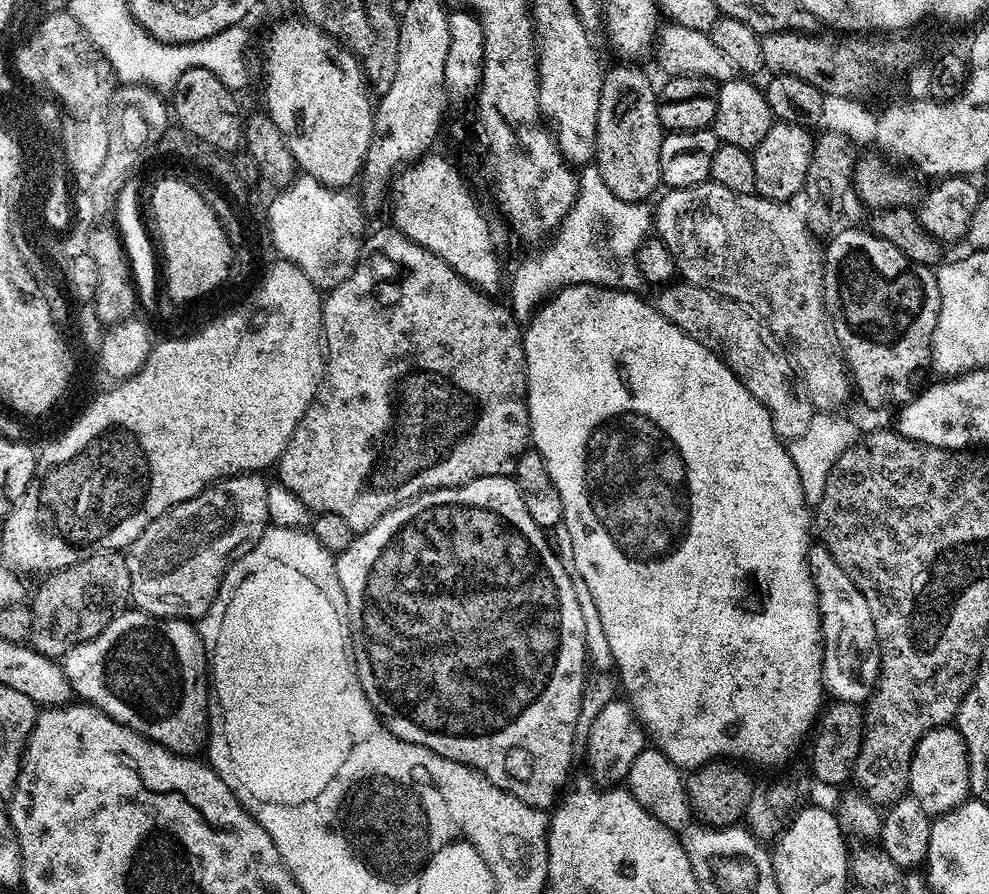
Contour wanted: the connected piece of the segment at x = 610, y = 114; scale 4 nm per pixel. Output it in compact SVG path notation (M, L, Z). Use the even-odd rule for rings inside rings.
M620 62L620 63L617 63L617 65L618 65L617 68L612 68L609 70L609 72L607 69L607 71L603 73L604 81L602 82L602 86L600 87L600 97L598 98L598 122L596 123L596 150L594 153L594 166L598 170L598 174L602 174L602 182L606 182L606 186L610 186L610 190L614 194L618 194L618 198L622 198L626 202L644 202L649 199L647 196L650 195L651 192L654 191L656 187L658 186L661 187L661 184L662 184L662 181L660 179L660 143L663 142L666 132L665 132L665 129L660 127L660 119L658 118L658 110L656 109L656 98L657 98L658 92L657 92L657 89L654 87L654 84L652 88L651 82L648 81L647 74L644 73L642 69L636 68L640 66L633 66L631 63L628 63L628 62Z

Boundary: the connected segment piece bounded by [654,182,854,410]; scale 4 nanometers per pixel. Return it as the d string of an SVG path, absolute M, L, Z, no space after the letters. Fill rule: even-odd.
M711 182L689 188L673 188L665 193L654 204L654 232L666 250L670 250L679 275L687 283L737 300L755 312L777 341L782 342L808 399L812 401L813 409L840 410L848 399L853 399L854 381L832 335L826 301L822 295L824 248L808 229L807 222L791 208L793 205L767 200L759 194L738 194L734 190L726 190L726 186Z

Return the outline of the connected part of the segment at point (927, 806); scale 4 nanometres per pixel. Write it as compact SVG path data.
M945 726L931 728L916 743L916 749L910 762L908 792L916 799L918 806L929 818L935 818L951 808L956 808L969 799L968 787L968 751L959 728Z

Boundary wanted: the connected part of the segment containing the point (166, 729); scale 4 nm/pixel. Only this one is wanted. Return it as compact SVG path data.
M131 610L132 612L120 612L111 617L107 626L94 637L93 640L87 640L80 645L88 648L88 672L70 672L70 654L74 654L74 650L78 650L78 644L72 647L62 658L62 667L66 678L70 682L73 693L81 701L87 702L106 713L107 716L125 724L127 728L132 728L135 732L142 736L148 737L149 740L156 741L163 748L169 748L172 752L181 754L195 753L195 748L205 743L206 733L208 731L208 697L210 695L210 660L206 655L206 645L199 631L195 632L193 625L184 618L165 618L162 616L151 616L149 612L141 612L139 610Z

